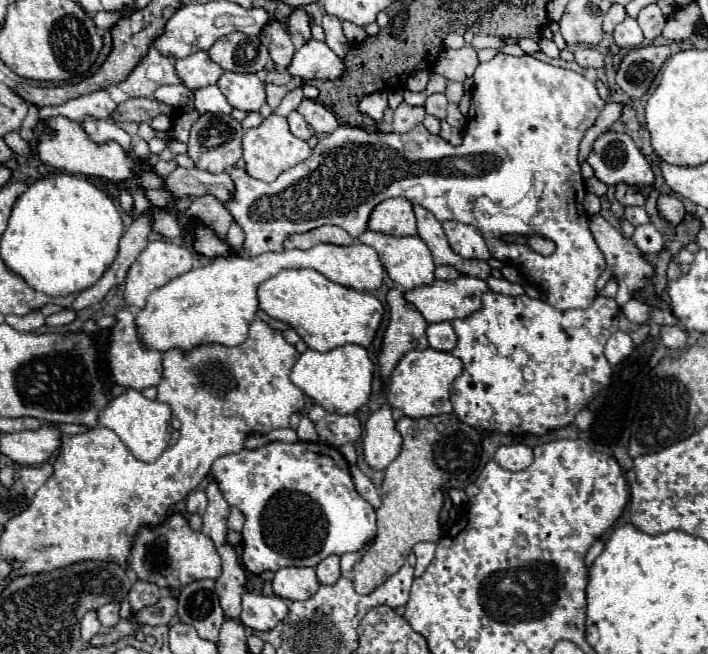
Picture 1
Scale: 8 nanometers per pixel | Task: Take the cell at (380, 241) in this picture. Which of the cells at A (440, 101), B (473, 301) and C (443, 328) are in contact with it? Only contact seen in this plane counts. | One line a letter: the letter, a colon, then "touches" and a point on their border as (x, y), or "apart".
A: apart
B: touches (419, 286)
C: apart

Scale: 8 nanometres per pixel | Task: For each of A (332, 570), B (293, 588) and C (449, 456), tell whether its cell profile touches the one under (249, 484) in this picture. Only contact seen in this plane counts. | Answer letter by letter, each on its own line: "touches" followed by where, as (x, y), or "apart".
A: touches (325, 558)
B: touches (294, 566)
C: touches (376, 527)

